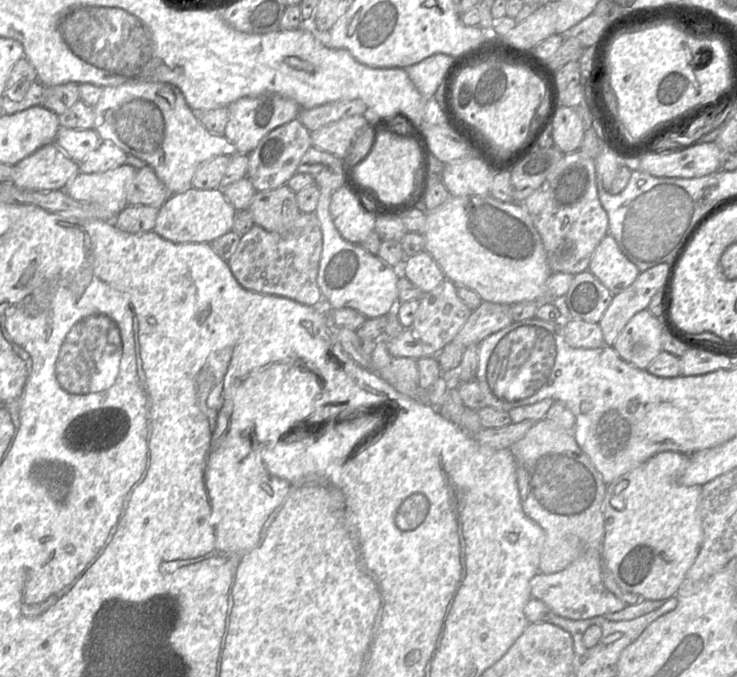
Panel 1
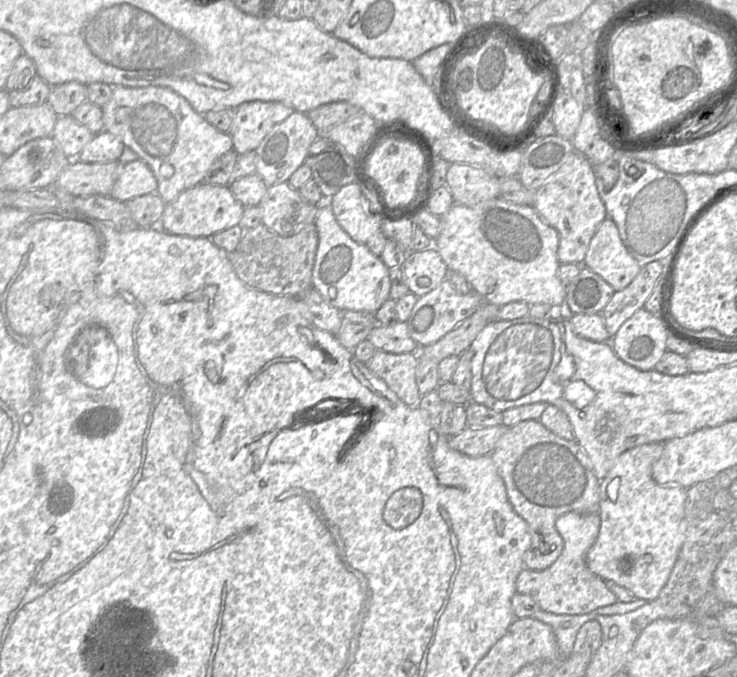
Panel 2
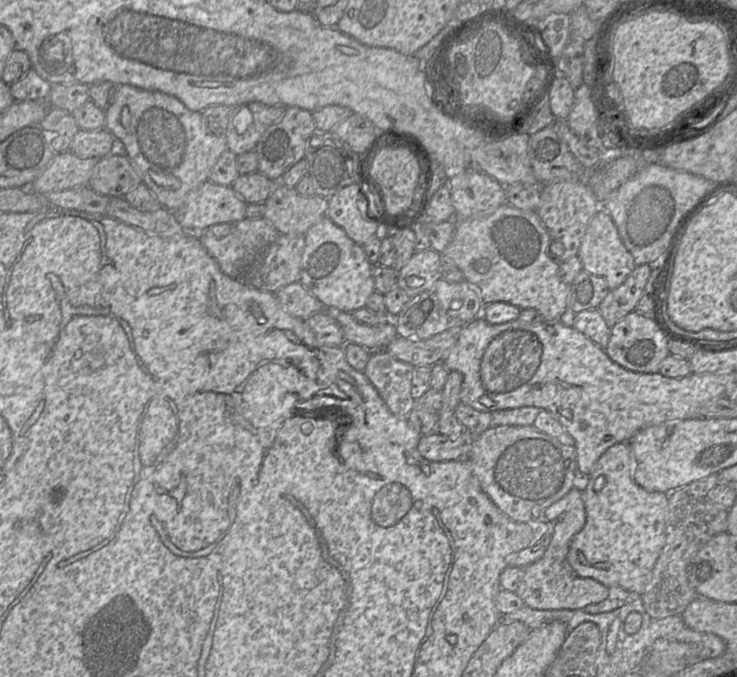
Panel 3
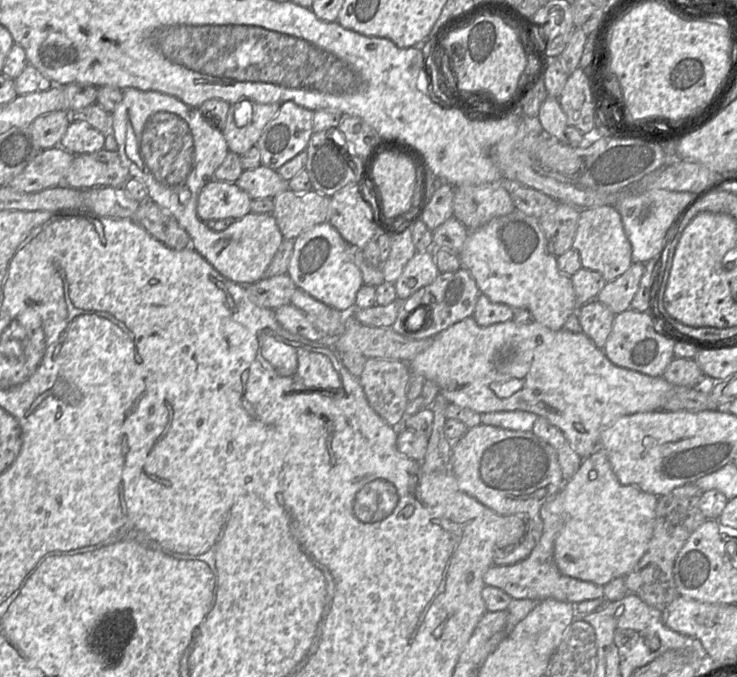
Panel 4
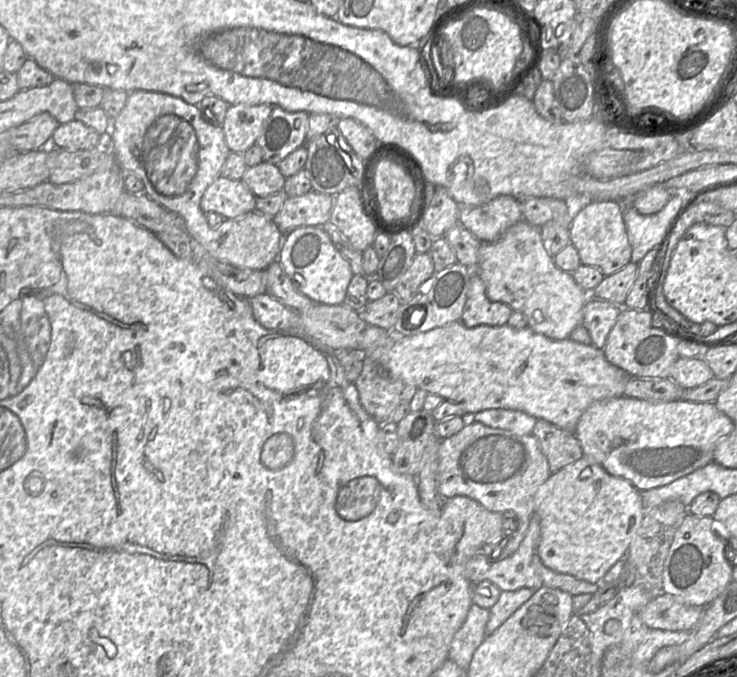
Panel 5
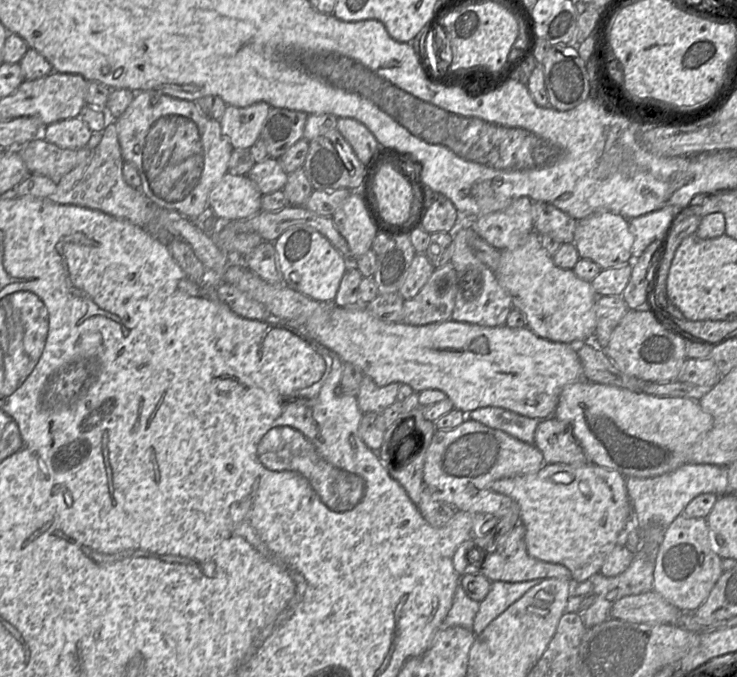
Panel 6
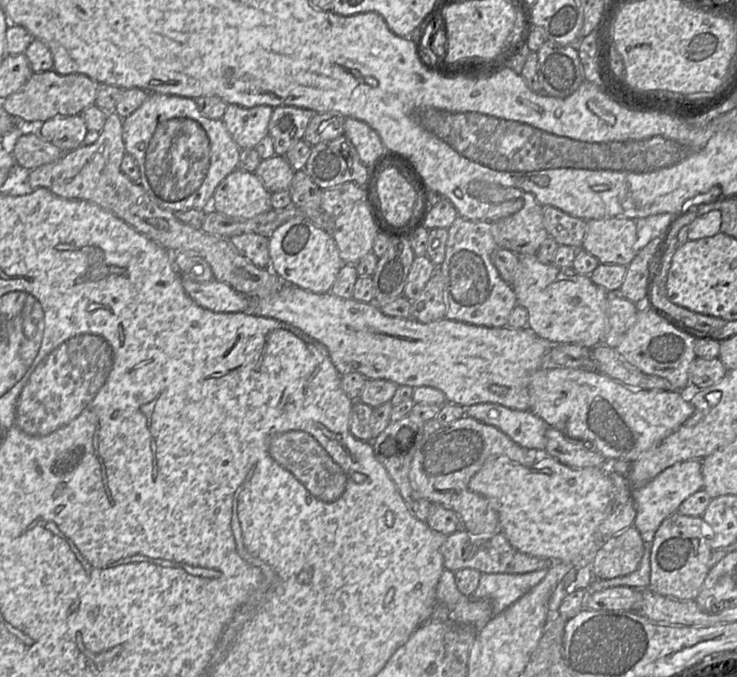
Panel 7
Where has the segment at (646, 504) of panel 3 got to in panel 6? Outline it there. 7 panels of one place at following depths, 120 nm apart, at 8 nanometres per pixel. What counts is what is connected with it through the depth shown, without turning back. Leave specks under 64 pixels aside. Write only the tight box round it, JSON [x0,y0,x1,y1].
[491,463,633,584]

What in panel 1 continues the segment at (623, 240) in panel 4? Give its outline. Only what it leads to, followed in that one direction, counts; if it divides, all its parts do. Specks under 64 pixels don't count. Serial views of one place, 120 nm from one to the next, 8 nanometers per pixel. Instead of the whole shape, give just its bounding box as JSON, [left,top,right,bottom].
[588,233,640,294]

